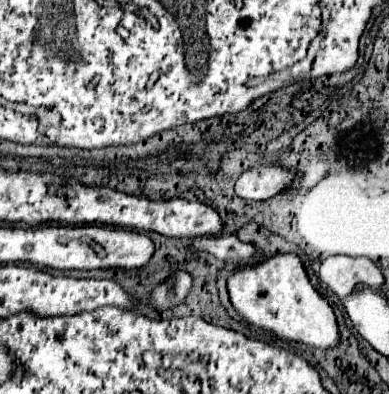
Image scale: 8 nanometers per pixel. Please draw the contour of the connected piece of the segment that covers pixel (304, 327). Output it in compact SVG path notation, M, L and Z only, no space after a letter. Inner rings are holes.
M278 253L256 265L246 265L228 277L228 295L234 309L252 325L264 327L278 337L312 347L330 349L338 345L336 317L328 301L312 287L304 263L294 253Z

